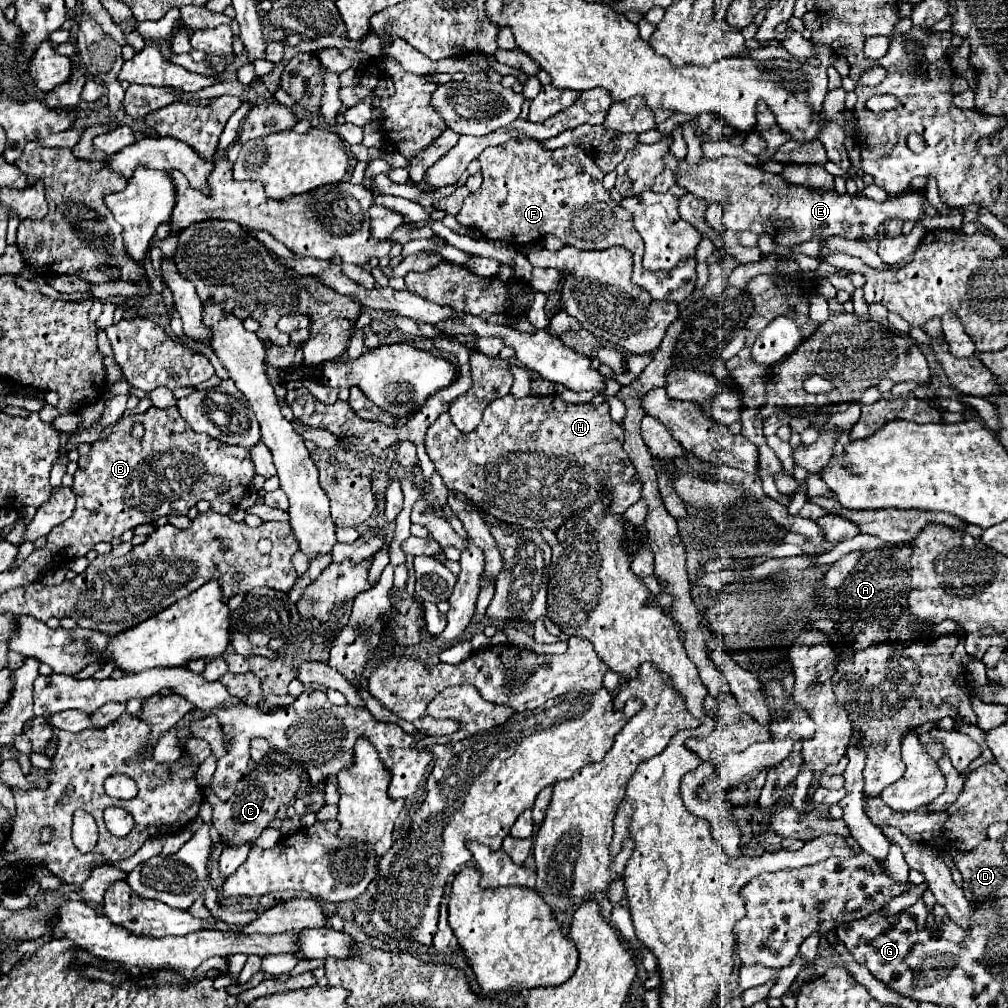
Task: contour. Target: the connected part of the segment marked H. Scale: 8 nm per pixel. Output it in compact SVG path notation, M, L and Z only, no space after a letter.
M506 394L494 402L488 404L488 408L484 410L482 422L478 424L476 430L472 432L462 432L454 426L454 422L450 420L450 414L440 414L438 420L428 428L426 432L426 452L430 456L430 460L436 466L436 472L442 476L444 484L448 490L460 490L462 494L466 494L476 506L480 506L486 514L508 522L508 524L516 524L522 528L532 528L532 530L542 530L548 528L552 532L556 532L570 516L578 514L580 510L584 510L586 506L602 500L602 492L606 492L606 498L610 498L610 504L606 508L606 514L624 514L632 504L636 504L642 498L642 482L636 476L636 470L628 458L628 454L622 448L622 438L624 438L624 430L620 424L612 422L610 418L610 404L602 402L598 406L594 404L568 404L564 402L558 394L550 394L550 396L526 396L526 398L514 398L512 394Z

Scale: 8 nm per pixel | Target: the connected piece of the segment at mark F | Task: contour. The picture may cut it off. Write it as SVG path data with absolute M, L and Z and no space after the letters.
M512 138L502 146L486 148L478 162L482 166L482 186L470 194L456 220L464 228L476 228L490 240L510 244L528 244L540 240L544 234L554 234L564 244L580 250L602 250L610 246L624 246L634 256L632 282L642 286L654 300L682 302L692 294L696 280L696 262L680 262L670 272L644 272L640 268L644 242L630 222L630 214L610 198L602 186L602 170L590 156L576 146L558 150L544 150L538 140Z

